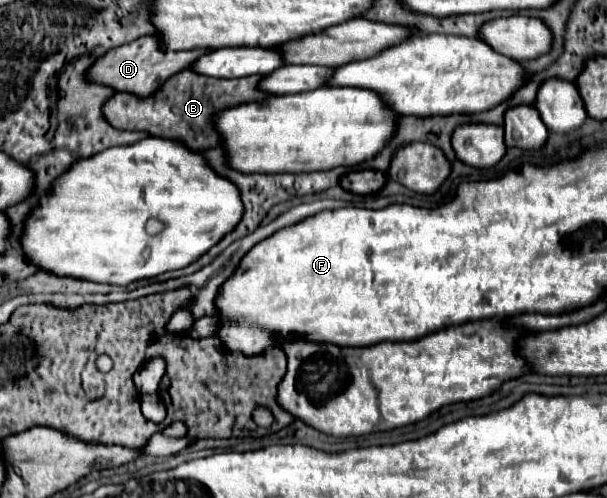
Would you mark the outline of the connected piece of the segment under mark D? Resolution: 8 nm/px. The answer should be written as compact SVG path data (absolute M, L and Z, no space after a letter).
M146 35L136 39L134 43L110 49L104 57L100 57L92 69L90 79L102 85L110 85L116 91L128 91L138 97L148 97L162 85L162 81L168 81L174 73L188 69L196 57L202 57L204 53L210 53L212 49L194 49L194 51L164 51L164 41L160 35Z

